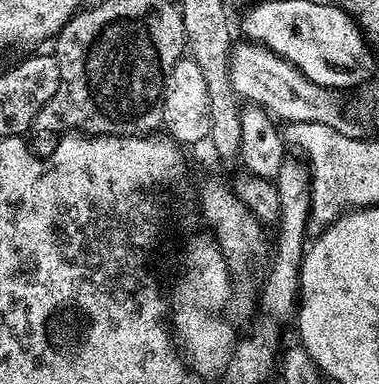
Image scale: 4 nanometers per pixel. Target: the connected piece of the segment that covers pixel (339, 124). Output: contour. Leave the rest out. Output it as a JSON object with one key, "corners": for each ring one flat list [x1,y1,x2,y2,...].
{"corners":[[234,41,227,61,229,79,237,95,242,99,249,98,245,100,250,103,260,104,261,108,269,111,274,119,285,124,290,122,327,124,343,134,354,133,353,122,345,111,344,100,341,99,344,97,338,91,307,80,307,76,303,76,299,68,295,68,286,58,262,46,260,42]]}

